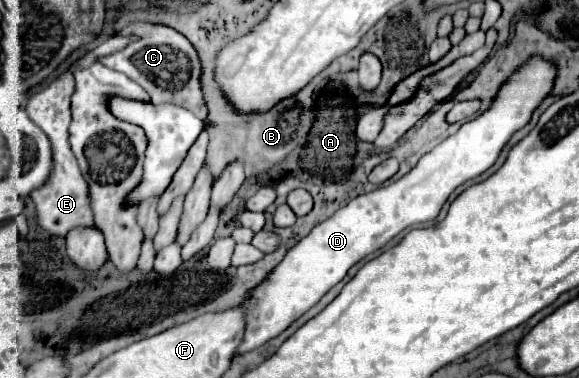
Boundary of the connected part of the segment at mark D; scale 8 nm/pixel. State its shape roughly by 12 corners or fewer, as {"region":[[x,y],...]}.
{"region":[[534,54],[408,174],[314,226],[244,300],[254,350],[434,220],[554,88]]}

